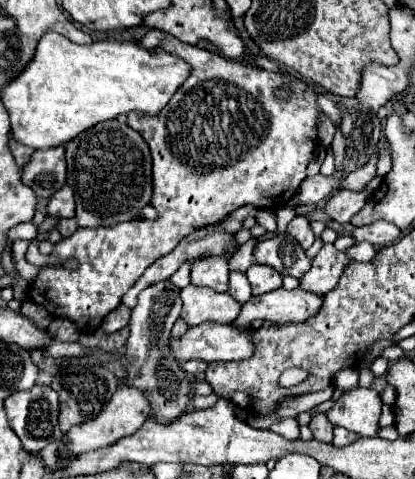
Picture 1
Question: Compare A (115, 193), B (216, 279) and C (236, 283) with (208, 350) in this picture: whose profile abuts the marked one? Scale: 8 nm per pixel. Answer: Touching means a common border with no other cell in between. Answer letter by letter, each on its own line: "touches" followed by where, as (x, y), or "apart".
A: apart
B: apart
C: apart

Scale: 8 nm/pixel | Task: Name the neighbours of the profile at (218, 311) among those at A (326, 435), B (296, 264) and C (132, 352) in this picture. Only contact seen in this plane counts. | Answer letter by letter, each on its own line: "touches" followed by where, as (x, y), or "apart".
A: apart
B: apart
C: touches (181, 302)

